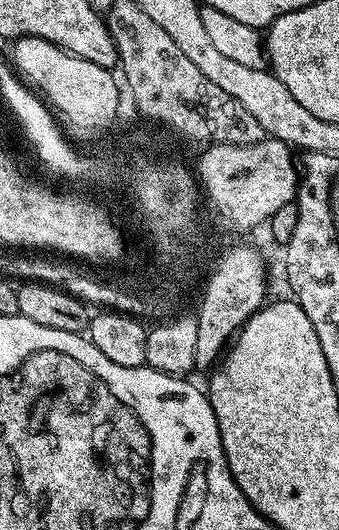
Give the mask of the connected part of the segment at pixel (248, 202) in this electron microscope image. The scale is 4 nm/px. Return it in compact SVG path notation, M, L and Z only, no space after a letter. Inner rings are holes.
M266 137L260 143L249 143L245 147L230 143L215 143L204 148L205 151L195 162L195 172L208 206L213 206L217 219L229 231L253 231L260 223L268 224L277 209L296 200L299 186L299 167L293 163L294 152L283 141Z

